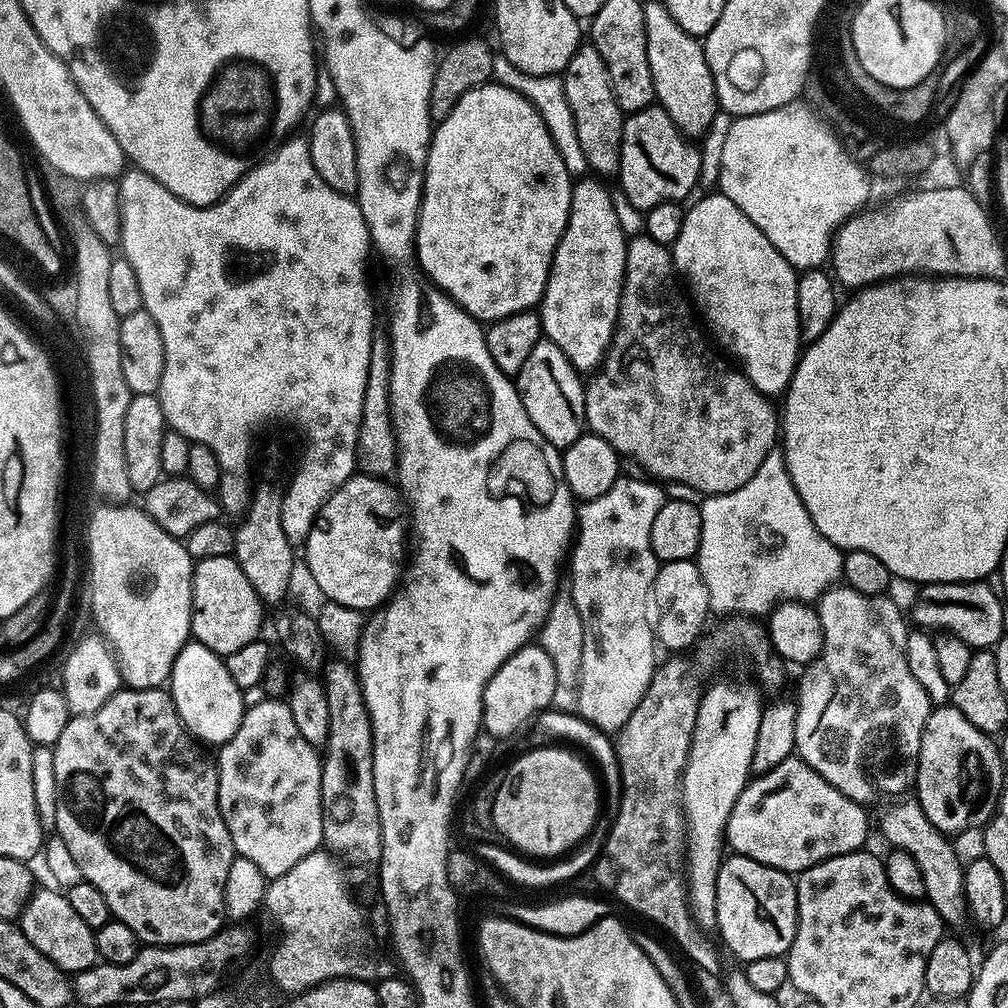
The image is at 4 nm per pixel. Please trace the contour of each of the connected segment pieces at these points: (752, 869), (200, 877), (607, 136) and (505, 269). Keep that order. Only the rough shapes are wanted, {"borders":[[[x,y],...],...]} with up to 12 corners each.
{"borders":[[[728,854],[716,927],[740,962],[784,956],[796,933],[789,873]],[[121,687],[51,745],[55,835],[148,946],[225,923],[217,761]],[[602,54],[564,67],[578,146],[600,178],[620,171],[625,113]],[[507,83],[458,98],[415,263],[481,322],[531,312],[574,177]]]}

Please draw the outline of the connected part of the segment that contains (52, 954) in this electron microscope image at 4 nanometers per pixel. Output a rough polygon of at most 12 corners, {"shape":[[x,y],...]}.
{"shape":[[47,886],[33,891],[18,926],[54,966],[97,963],[96,933]]}

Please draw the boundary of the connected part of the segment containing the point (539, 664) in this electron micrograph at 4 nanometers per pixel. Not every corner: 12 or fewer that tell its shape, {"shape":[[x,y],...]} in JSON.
{"shape":[[539,643],[486,682],[482,728],[512,736],[553,703],[554,662]]}

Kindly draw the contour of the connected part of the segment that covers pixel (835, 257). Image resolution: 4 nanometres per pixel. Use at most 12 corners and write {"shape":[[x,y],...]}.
{"shape":[[964,188],[861,210],[830,272],[859,290],[917,274],[1003,277],[1004,248]]}

